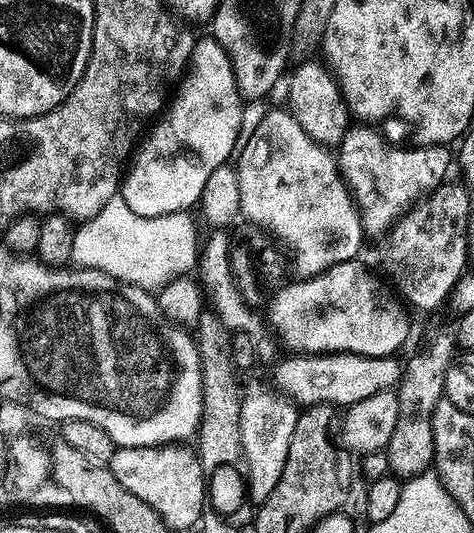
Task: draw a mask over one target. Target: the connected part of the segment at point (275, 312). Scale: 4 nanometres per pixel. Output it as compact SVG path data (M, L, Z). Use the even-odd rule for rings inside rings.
M361 258L340 261L340 265L332 265L323 275L298 279L269 296L270 327L278 334L279 341L287 347L287 352L329 355L335 351L351 351L353 355L384 359L393 356L396 353L393 351L399 352L403 348L405 338L408 337L411 312L396 294L395 288L362 262Z

